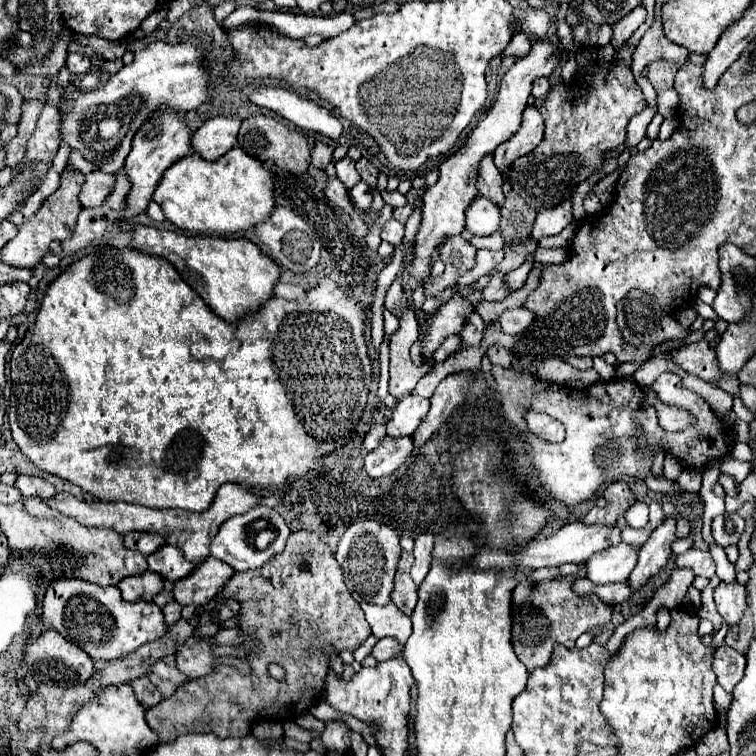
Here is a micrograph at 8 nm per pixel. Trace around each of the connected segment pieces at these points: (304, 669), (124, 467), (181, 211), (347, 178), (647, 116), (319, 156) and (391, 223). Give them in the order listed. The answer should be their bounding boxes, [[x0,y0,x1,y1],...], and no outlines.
[[146,530,372,744],[8,246,372,512],[154,146,274,236],[336,156,360,188],[624,106,658,148],[312,142,334,170],[380,218,404,246]]

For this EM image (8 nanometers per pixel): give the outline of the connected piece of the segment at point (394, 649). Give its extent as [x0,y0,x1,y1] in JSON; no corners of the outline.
[372,638,402,662]

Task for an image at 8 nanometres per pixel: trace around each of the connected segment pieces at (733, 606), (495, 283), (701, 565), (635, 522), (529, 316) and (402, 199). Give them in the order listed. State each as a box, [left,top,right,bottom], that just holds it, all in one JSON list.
[[714,582,746,626],[482,270,508,302],[676,550,716,578],[624,502,648,528],[498,306,534,336],[381,190,407,208]]

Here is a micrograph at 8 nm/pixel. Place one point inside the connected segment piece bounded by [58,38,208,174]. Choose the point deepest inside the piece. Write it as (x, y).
(101, 123)

